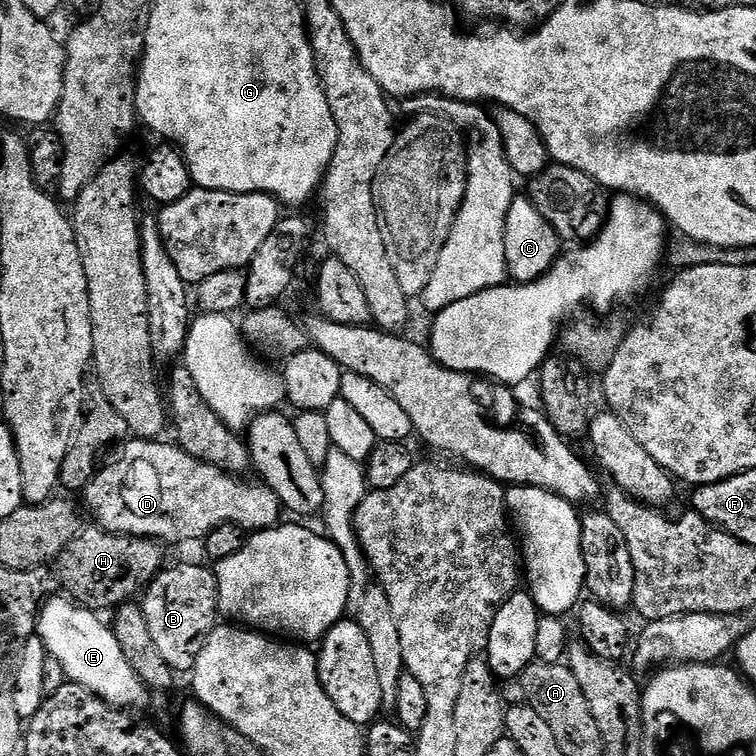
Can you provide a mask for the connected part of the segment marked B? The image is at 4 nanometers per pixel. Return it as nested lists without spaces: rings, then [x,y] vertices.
[[[176,564],[173,568],[168,566],[157,572],[151,577],[147,588],[143,593],[142,607],[154,646],[158,646],[159,653],[166,658],[173,673],[191,673],[198,654],[202,654],[202,646],[206,646],[208,636],[218,627],[216,616],[220,595],[215,571],[200,564]]]

